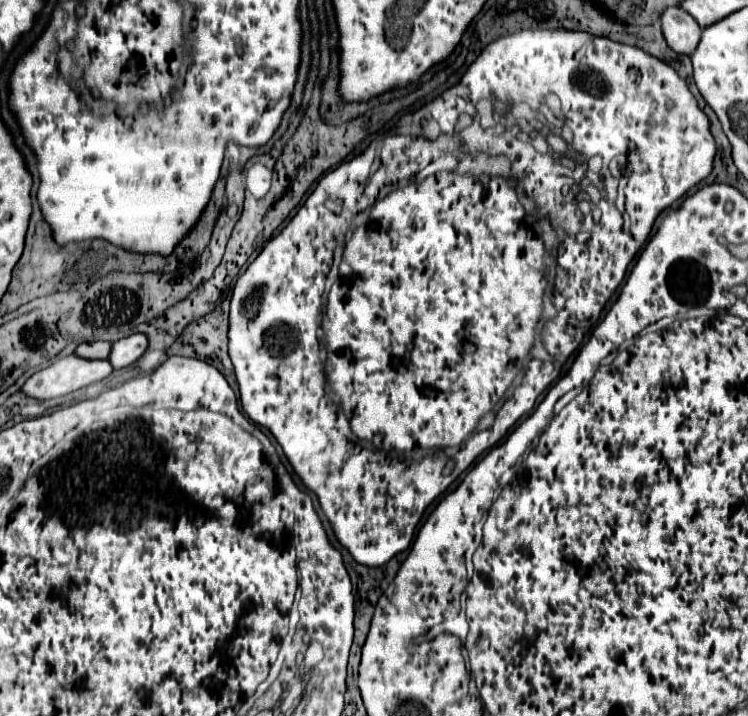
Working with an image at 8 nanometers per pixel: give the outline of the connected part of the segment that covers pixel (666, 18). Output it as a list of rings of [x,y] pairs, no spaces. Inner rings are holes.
[[[668,8],[668,12],[664,12],[660,20],[668,46],[676,54],[690,56],[702,36],[702,28],[696,24],[696,20],[682,8]]]

